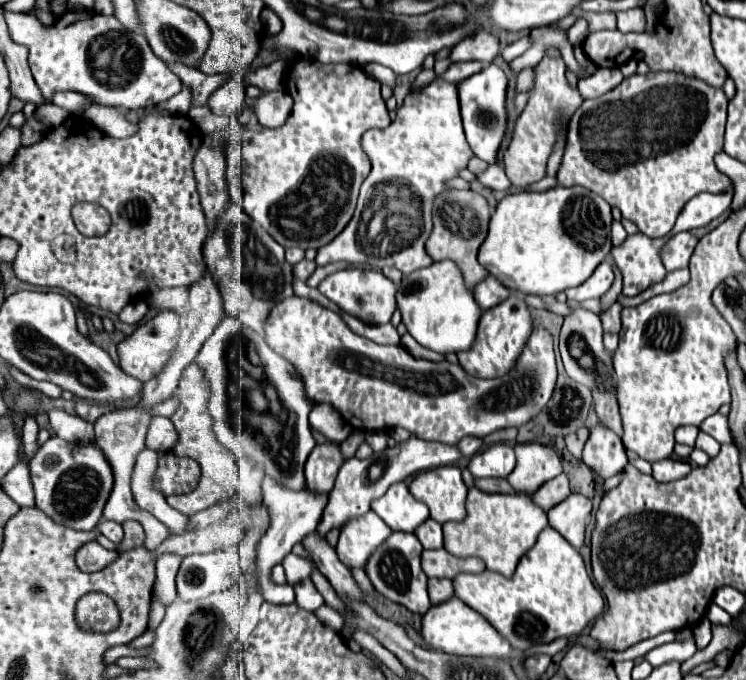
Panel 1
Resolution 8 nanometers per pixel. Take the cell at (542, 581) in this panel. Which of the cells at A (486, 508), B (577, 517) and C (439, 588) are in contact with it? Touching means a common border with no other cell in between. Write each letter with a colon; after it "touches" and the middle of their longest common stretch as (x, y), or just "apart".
A: touches (519, 559)
B: touches (563, 537)
C: touches (453, 587)

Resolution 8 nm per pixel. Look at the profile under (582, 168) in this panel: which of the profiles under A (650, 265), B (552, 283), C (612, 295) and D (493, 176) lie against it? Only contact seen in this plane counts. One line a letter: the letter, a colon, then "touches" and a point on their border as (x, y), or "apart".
A: touches (653, 237)
B: touches (589, 190)
C: apart
D: apart

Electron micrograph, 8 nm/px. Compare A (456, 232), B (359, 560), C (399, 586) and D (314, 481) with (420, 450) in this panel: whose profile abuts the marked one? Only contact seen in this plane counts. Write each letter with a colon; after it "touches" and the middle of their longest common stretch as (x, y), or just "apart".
A: apart
B: touches (355, 518)
C: apart
D: touches (335, 478)

